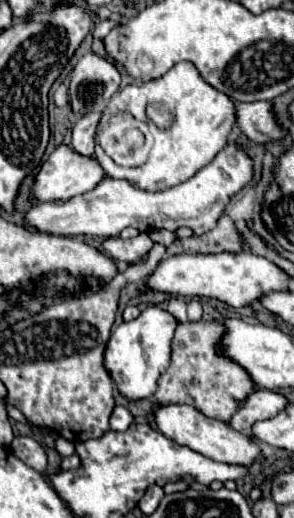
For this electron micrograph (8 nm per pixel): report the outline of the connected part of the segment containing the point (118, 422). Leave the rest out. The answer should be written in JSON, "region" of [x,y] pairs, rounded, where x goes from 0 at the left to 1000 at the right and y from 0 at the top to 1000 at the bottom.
{"region":[[[388,786],[381,805],[374,805],[374,828],[381,832],[429,832],[449,813],[456,813],[456,805],[449,805],[449,797],[435,790]]]}

